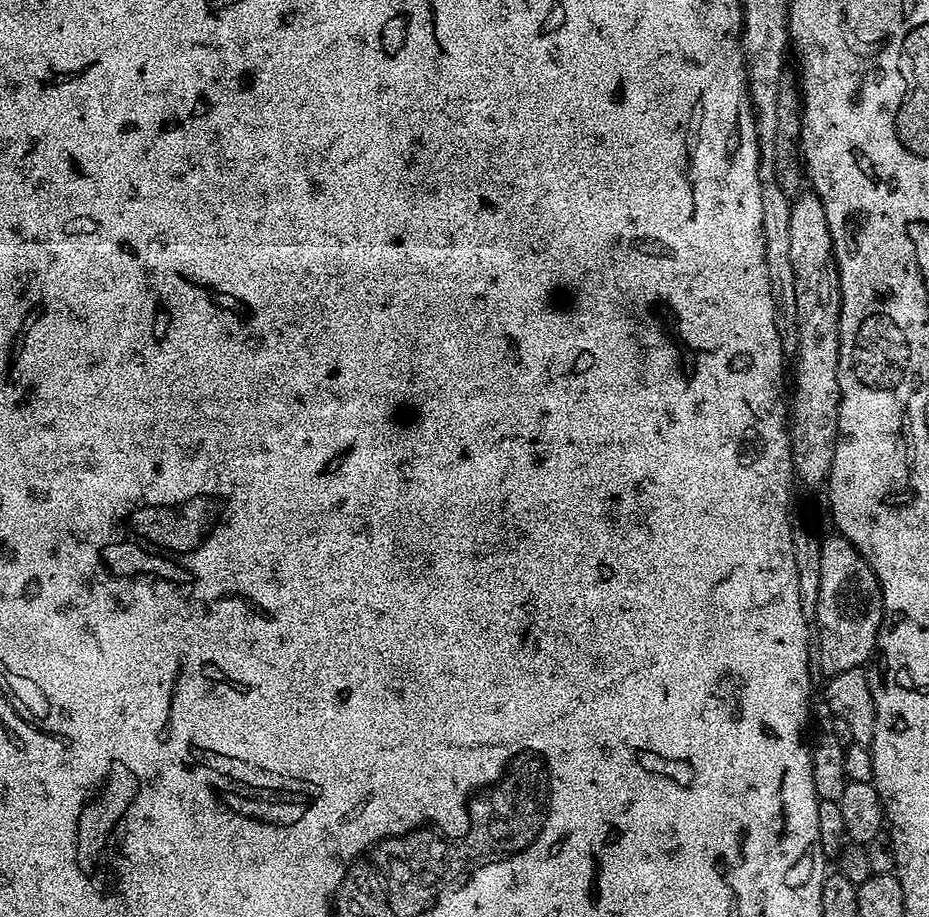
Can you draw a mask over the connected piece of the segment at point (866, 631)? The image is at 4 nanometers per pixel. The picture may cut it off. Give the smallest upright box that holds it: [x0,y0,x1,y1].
[814,534,884,674]

